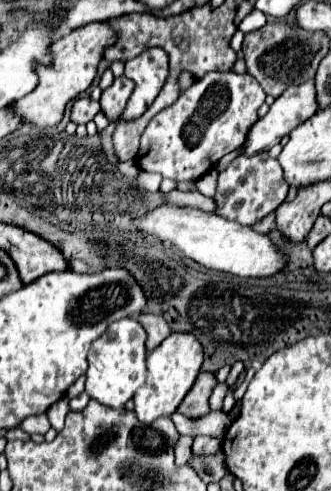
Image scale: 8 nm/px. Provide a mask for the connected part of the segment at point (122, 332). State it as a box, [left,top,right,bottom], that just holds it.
[86,319,146,409]

